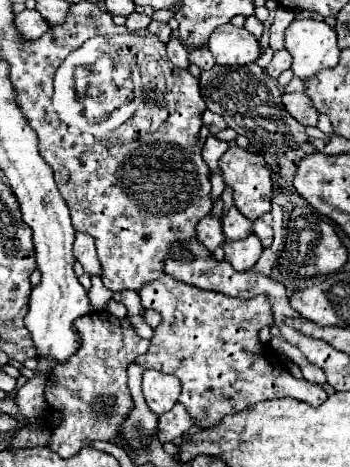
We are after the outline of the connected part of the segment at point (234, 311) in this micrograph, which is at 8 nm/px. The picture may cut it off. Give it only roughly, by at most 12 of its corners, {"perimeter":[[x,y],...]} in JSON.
{"perimeter":[[164,274],[136,364],[182,382],[200,428],[256,402],[320,406],[258,340],[264,294],[206,292]]}

